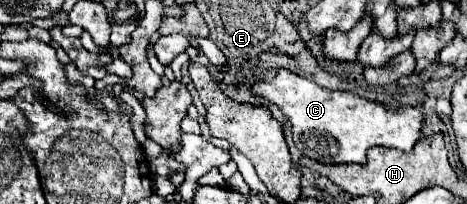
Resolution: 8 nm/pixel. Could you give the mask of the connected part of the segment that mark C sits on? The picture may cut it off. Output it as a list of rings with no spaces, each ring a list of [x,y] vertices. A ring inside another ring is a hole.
[[[280,69],[276,79],[270,83],[254,83],[254,95],[266,97],[276,103],[280,111],[292,123],[292,135],[296,147],[310,159],[320,163],[364,163],[366,151],[374,145],[396,147],[412,151],[420,141],[424,109],[422,105],[406,105],[400,109],[388,109],[382,103],[368,101],[350,91],[336,91],[316,85],[288,69]]]

